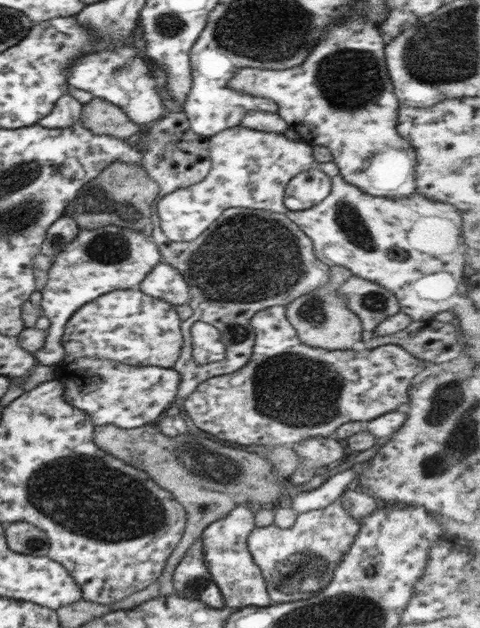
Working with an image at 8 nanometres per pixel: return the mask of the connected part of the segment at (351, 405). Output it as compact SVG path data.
M271 306L261 309L254 313L250 319L250 325L254 329L254 344L251 355L247 363L240 367L237 371L225 375L216 375L212 378L205 379L195 386L195 389L185 398L181 399L181 409L185 410L188 417L195 427L208 434L219 437L219 440L229 441L239 446L248 447L250 445L256 447L273 447L273 445L290 446L292 443L300 442L309 438L328 438L335 433L335 428L338 428L342 423L349 421L369 421L380 415L395 411L398 405L408 403L408 387L411 379L417 375L423 368L424 361L413 357L408 351L405 351L398 345L385 344L374 348L366 348L361 351L353 351L351 349L343 349L337 351L329 351L319 347L309 347L298 340L296 331L285 317L286 306Z

